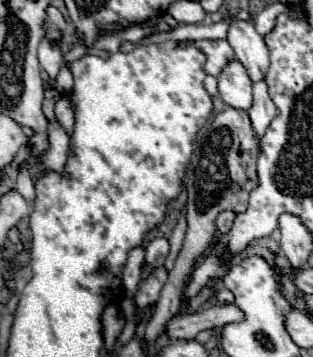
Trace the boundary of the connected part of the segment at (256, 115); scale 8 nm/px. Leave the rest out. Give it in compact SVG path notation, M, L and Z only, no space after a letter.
M265 81L253 83L253 107L249 109L249 117L251 117L253 129L259 137L263 137L263 133L267 131L267 125L271 123L275 113L277 113L277 109L267 93L267 83Z

